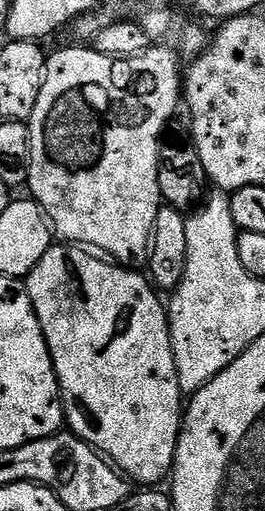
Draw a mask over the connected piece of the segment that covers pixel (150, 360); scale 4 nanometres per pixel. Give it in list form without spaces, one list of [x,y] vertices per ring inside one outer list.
[[[53,245],[27,275],[26,286],[50,349],[60,382],[64,418],[71,434],[96,448],[133,484],[160,485],[163,479],[165,482],[169,478],[176,456],[182,392],[178,385],[178,369],[165,304],[160,304],[161,296],[154,290],[153,284],[140,274],[139,270],[121,267],[79,245]]]

